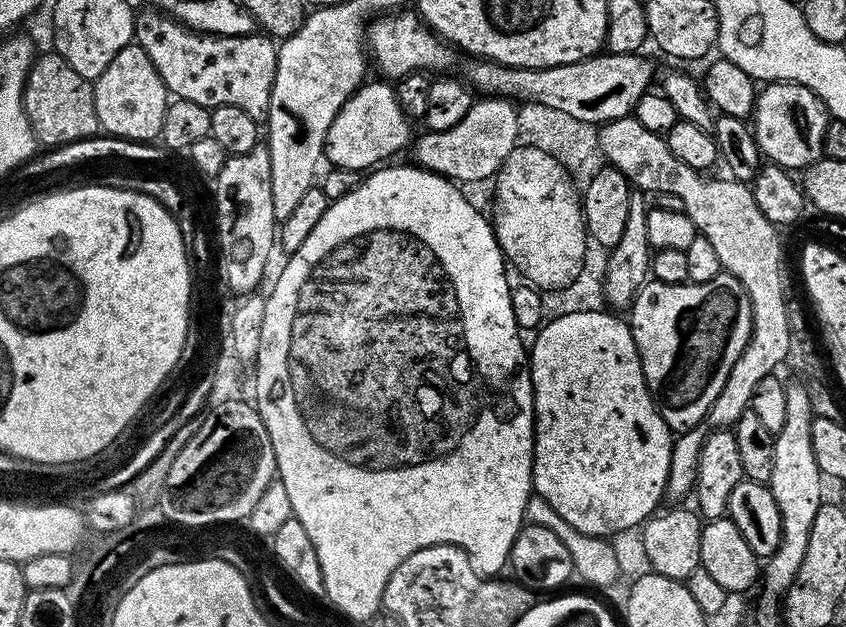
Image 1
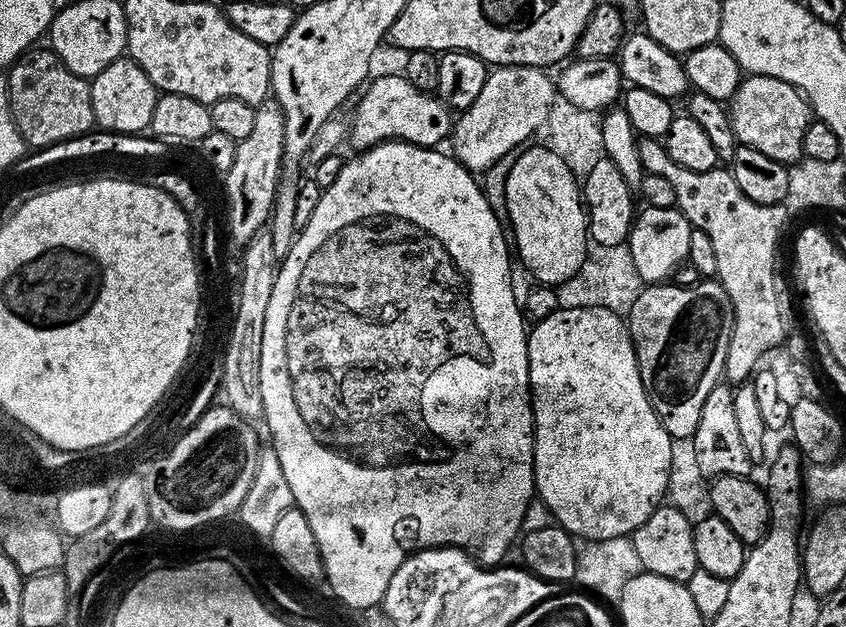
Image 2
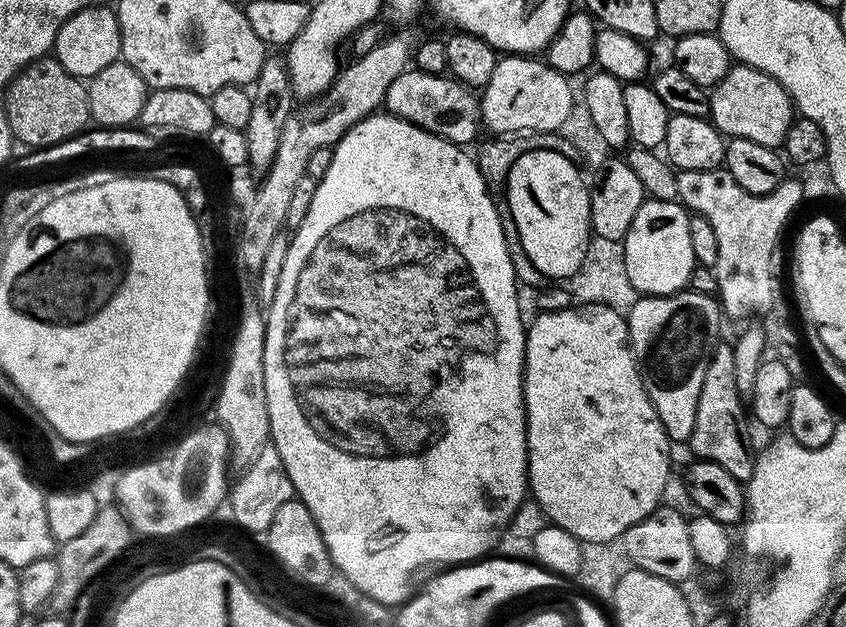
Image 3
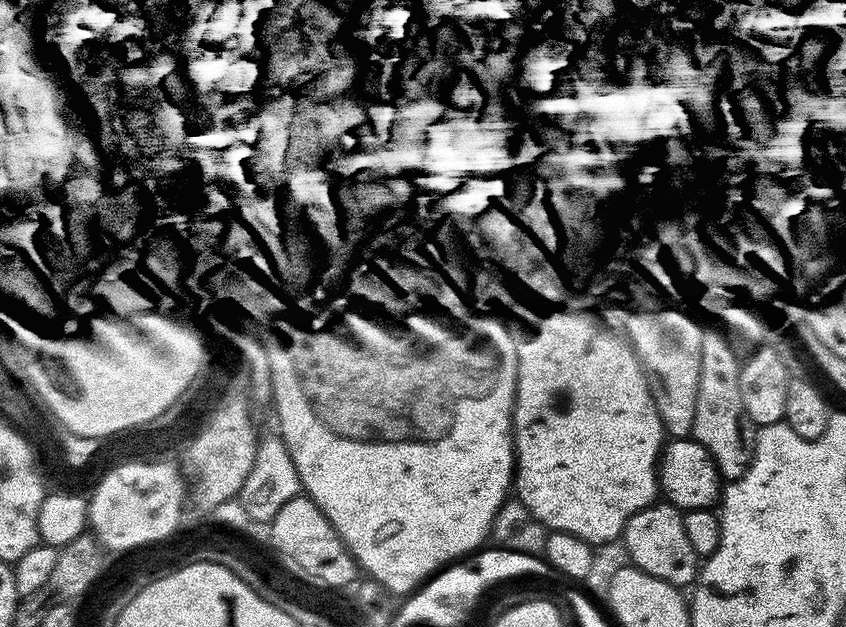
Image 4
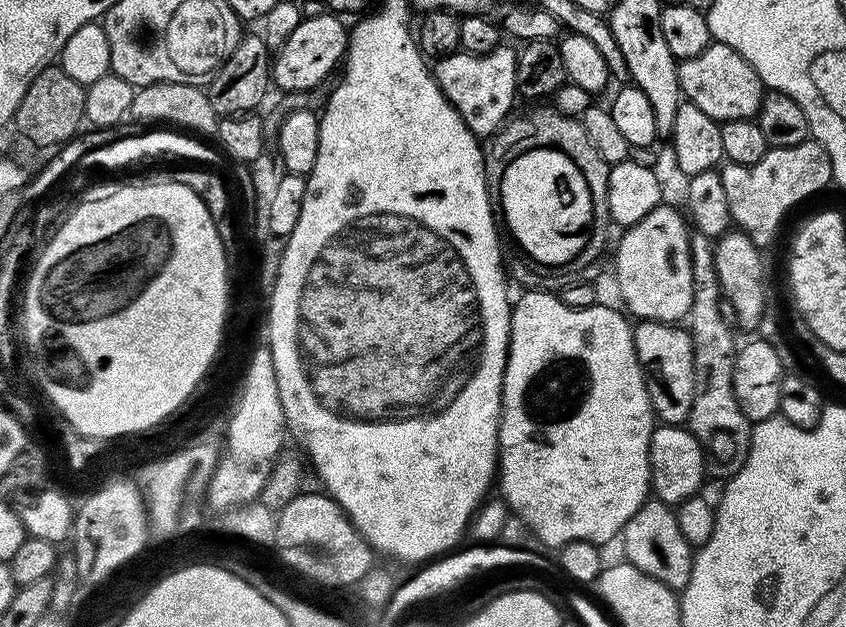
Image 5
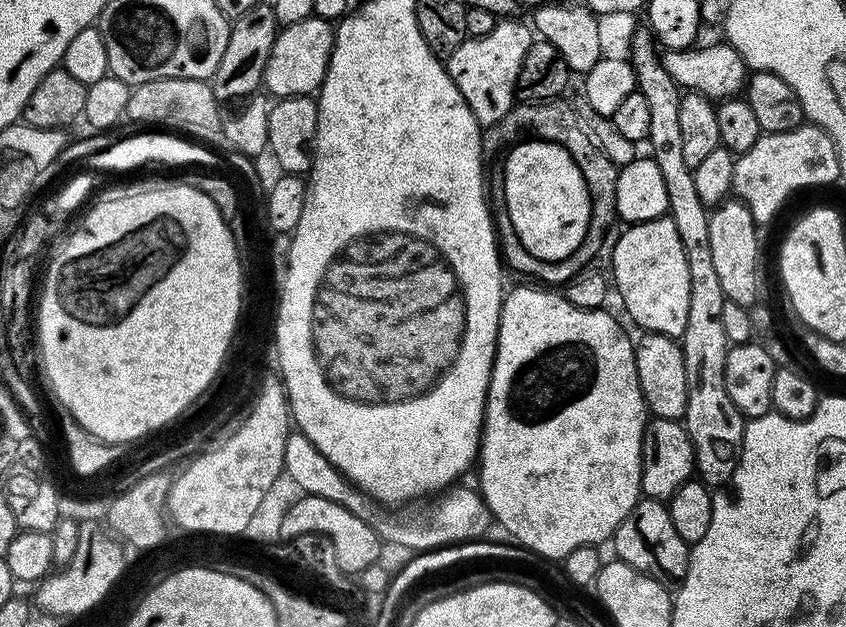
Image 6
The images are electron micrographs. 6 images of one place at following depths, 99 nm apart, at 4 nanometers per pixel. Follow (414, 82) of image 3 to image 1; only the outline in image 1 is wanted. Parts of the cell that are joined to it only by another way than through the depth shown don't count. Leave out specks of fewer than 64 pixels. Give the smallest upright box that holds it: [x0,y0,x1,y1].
[323,82,414,173]

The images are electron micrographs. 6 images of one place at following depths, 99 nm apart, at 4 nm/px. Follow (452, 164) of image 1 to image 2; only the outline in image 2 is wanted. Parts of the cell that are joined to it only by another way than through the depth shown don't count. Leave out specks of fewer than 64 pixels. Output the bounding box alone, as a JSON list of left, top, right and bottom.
[451,65,558,174]

